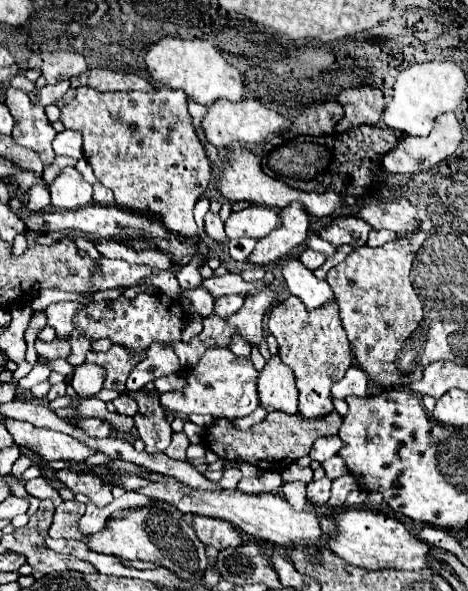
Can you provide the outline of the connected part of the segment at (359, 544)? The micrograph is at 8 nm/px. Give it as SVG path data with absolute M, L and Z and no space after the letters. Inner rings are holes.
M353 508L345 510L339 516L333 518L337 524L337 544L329 542L329 548L343 560L347 560L353 566L365 568L365 570L383 570L383 568L395 568L395 570L435 570L435 562L429 556L431 546L427 542L417 540L399 520L389 518L379 512Z

